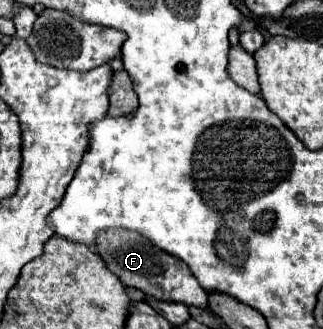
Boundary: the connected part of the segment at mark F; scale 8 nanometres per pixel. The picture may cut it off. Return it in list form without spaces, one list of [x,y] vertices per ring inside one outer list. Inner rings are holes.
[[[105,229],[97,237],[97,253],[105,261],[105,267],[119,277],[119,281],[127,287],[141,289],[145,295],[151,295],[155,299],[163,301],[175,301],[183,305],[195,305],[205,309],[207,307],[207,293],[195,279],[195,275],[189,271],[187,263],[181,259],[165,253],[163,249],[155,247],[147,237],[143,237],[137,231],[129,229]]]

